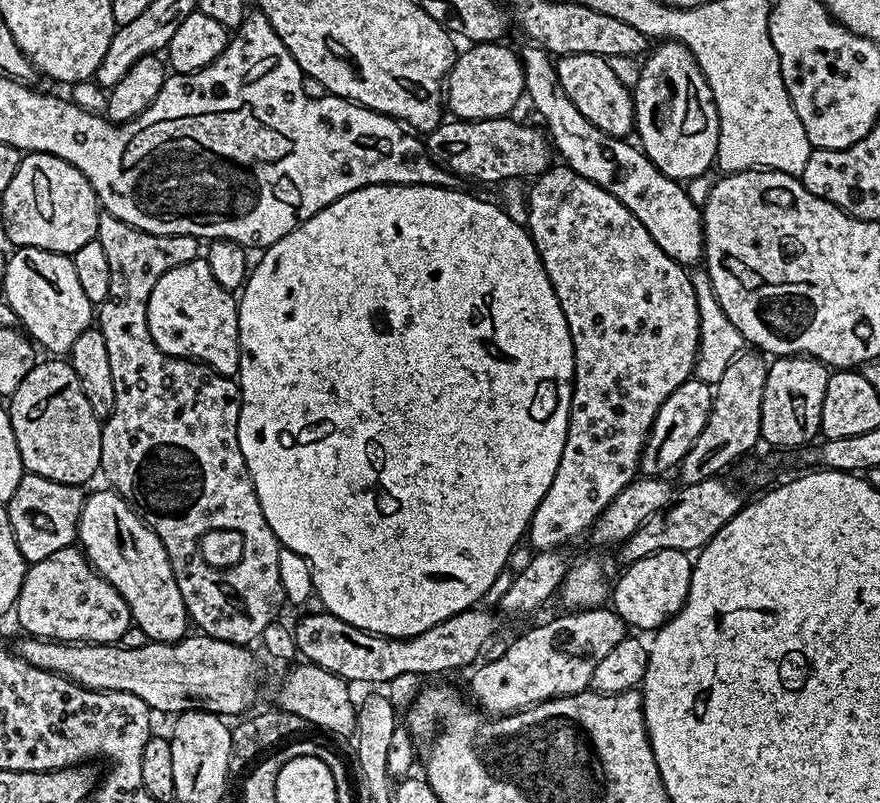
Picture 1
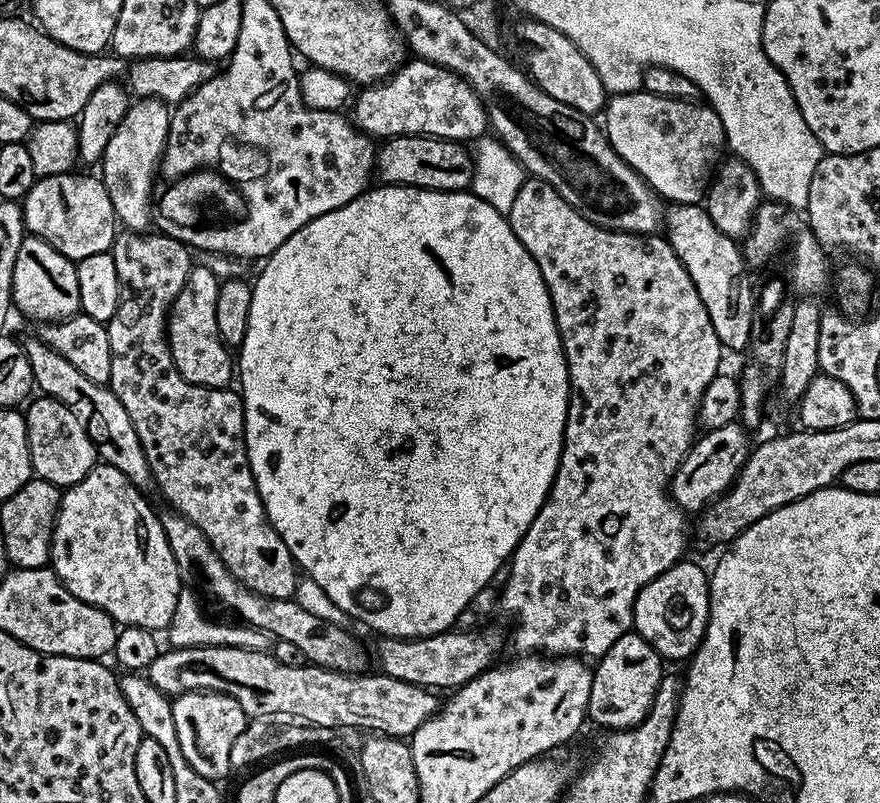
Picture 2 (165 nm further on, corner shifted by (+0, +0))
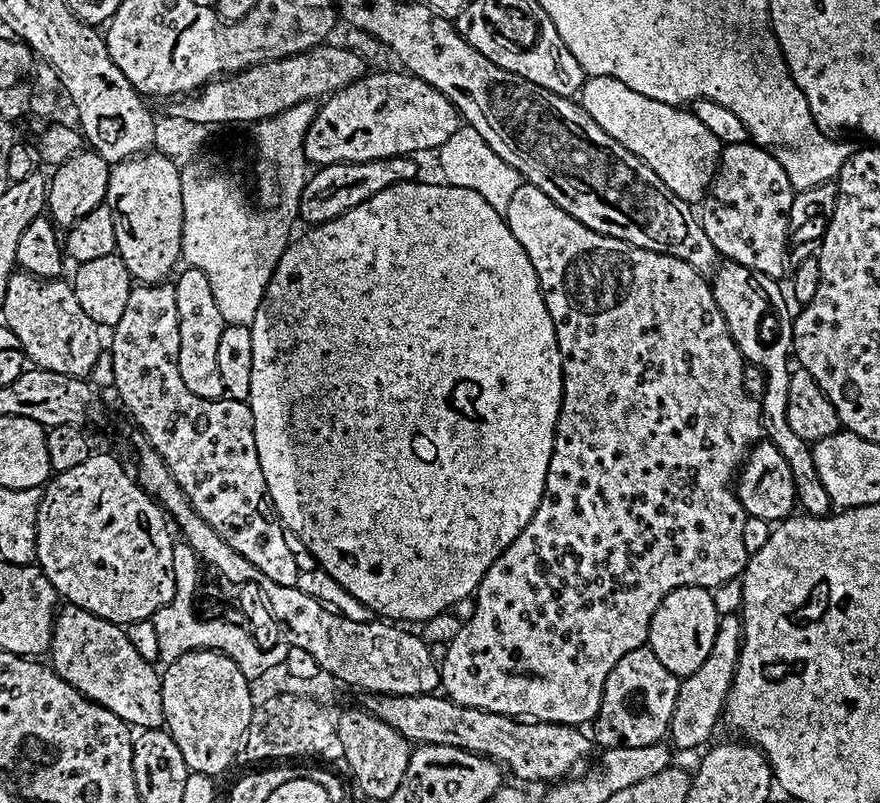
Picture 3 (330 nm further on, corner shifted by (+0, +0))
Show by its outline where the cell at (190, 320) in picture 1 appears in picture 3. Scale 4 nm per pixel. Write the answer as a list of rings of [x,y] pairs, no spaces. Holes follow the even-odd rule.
[[[185,267],[180,277],[175,277],[176,297],[178,298],[178,374],[182,374],[182,382],[186,382],[186,390],[190,394],[198,394],[198,398],[219,400],[225,395],[221,375],[218,372],[217,351],[218,340],[225,327],[222,314],[218,310],[218,302],[214,302],[214,290],[210,290],[210,278],[202,274],[202,270]]]

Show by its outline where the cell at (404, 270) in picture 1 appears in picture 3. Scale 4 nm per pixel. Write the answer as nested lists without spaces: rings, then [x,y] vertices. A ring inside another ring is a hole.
[[[439,182],[439,184],[420,183],[391,184],[386,190],[374,194],[374,198],[346,210],[338,218],[309,227],[305,236],[298,237],[299,235],[297,235],[282,254],[282,258],[266,286],[262,306],[258,306],[258,314],[254,314],[254,322],[250,325],[253,338],[253,370],[250,377],[250,392],[246,402],[250,406],[254,418],[254,442],[258,446],[258,462],[262,462],[262,478],[266,478],[268,497],[272,499],[272,507],[275,508],[277,517],[285,529],[293,537],[296,535],[308,547],[309,554],[316,559],[313,561],[319,567],[325,568],[346,591],[354,594],[354,598],[358,598],[358,602],[366,605],[373,614],[392,622],[404,622],[402,620],[425,622],[440,613],[447,613],[452,608],[451,604],[456,604],[459,600],[466,599],[467,596],[469,599],[482,582],[486,570],[490,570],[492,563],[508,549],[510,542],[514,542],[514,538],[518,538],[518,534],[538,510],[540,499],[544,493],[544,483],[556,437],[560,403],[564,397],[564,371],[562,370],[564,359],[560,357],[558,350],[556,327],[550,318],[550,310],[546,310],[538,274],[534,270],[530,258],[526,258],[526,250],[522,250],[518,238],[514,238],[507,219],[494,210],[489,202],[486,202],[482,195],[474,190],[462,189],[445,182]]]

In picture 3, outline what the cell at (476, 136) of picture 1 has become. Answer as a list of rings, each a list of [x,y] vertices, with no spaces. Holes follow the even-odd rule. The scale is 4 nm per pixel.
[[[391,156],[385,160],[367,160],[366,162],[354,162],[353,164],[325,164],[319,170],[313,171],[308,177],[308,185],[300,196],[299,219],[305,220],[305,225],[315,226],[324,224],[328,220],[338,218],[346,210],[374,198],[382,190],[386,190],[391,184],[403,184],[417,179],[416,164],[412,156]]]

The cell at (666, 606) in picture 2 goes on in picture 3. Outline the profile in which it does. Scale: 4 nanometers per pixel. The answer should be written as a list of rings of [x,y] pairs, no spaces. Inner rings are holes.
[[[676,588],[654,610],[654,618],[650,622],[647,647],[676,677],[683,678],[694,674],[702,662],[706,662],[706,654],[714,646],[716,627],[720,621],[716,604],[712,601],[713,593],[706,588]]]

